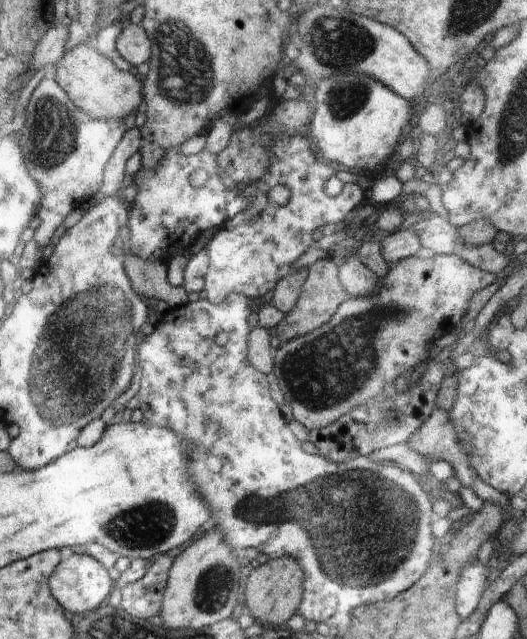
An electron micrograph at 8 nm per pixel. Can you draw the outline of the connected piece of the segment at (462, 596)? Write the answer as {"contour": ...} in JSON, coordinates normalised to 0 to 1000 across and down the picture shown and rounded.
{"contour":[[[907,876],[892,879],[892,886],[877,889],[877,898],[865,911],[865,958],[873,967],[888,967],[903,955],[907,942],[930,906],[930,890]]]}

